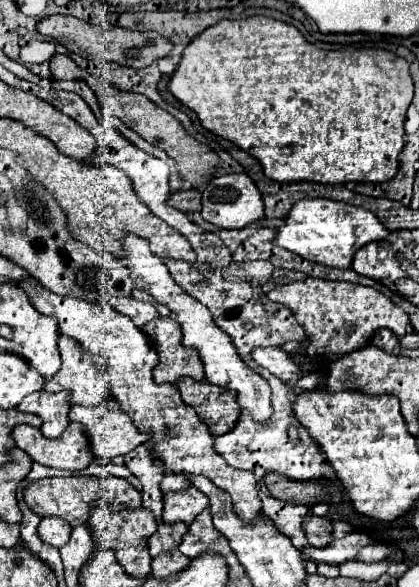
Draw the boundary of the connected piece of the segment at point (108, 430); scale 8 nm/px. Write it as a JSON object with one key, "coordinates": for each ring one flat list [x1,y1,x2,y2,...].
{"coordinates":[[116,401,102,403,102,405,96,405,96,407,72,405,70,407,70,421,78,421,86,427,94,458,101,459,103,463,109,462,110,459,114,459,118,455,126,455,126,453,134,451,138,445,142,445,150,439,148,433,142,433,142,431,136,429,132,419,120,409,120,405]]}

